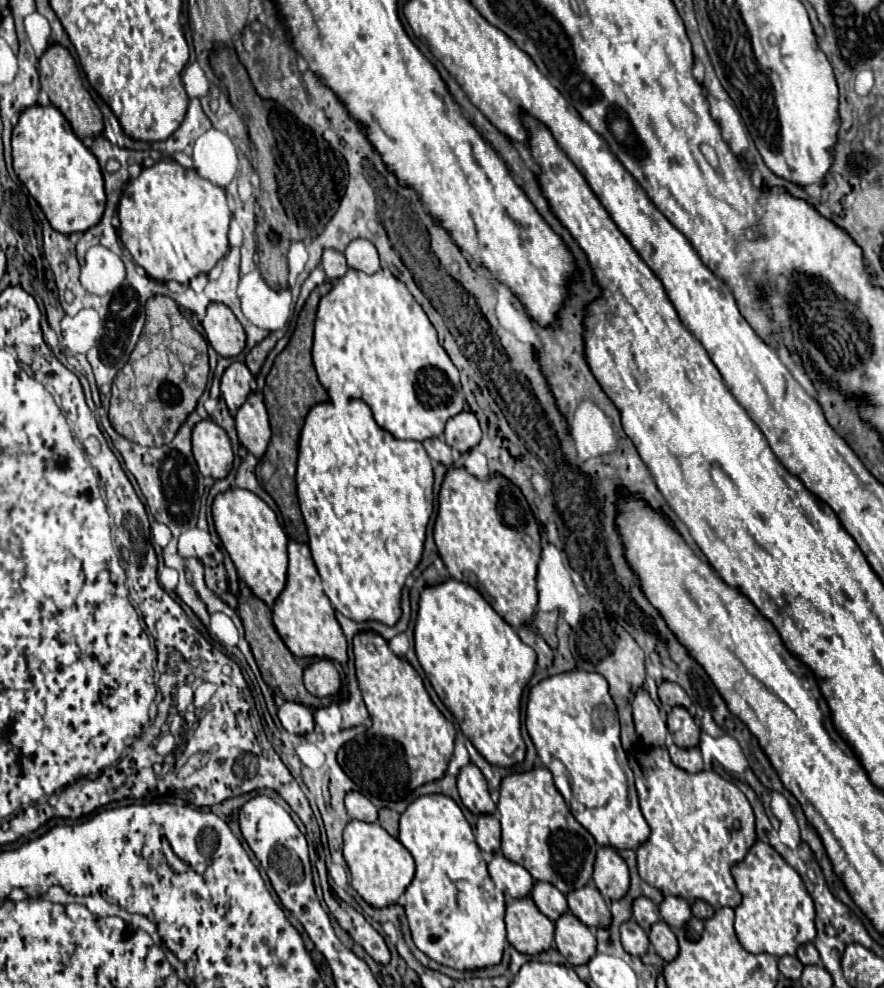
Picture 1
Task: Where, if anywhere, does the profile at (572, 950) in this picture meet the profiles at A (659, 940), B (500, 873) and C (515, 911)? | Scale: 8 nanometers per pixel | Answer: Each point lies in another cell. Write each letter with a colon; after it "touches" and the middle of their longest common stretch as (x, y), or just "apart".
A: apart
B: apart
C: touches (553, 933)

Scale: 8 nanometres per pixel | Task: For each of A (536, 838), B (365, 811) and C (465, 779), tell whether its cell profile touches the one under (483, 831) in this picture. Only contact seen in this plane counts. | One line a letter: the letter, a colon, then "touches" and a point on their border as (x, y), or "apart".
A: touches (500, 829)
B: apart
C: touches (486, 813)

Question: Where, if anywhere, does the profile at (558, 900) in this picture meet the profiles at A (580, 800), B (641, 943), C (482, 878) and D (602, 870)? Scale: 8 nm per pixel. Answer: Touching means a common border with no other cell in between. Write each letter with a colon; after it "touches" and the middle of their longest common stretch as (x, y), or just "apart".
A: apart
B: apart
C: apart
D: apart

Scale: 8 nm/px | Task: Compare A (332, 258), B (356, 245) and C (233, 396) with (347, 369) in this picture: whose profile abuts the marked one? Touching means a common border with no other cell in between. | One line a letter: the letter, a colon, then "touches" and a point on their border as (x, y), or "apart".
A: touches (342, 275)
B: touches (364, 271)
C: apart

